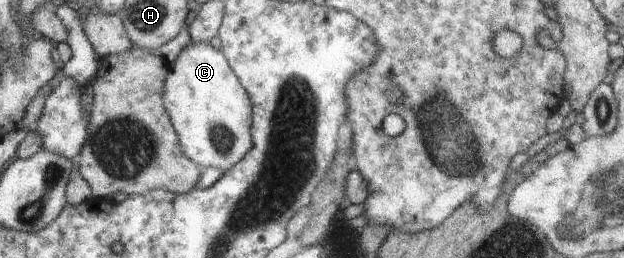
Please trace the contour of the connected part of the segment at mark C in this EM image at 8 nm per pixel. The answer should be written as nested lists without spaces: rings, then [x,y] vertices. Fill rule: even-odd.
[[[205,41],[189,43],[169,64],[169,72],[164,80],[162,101],[176,130],[183,152],[189,160],[195,161],[202,169],[219,167],[225,171],[235,166],[251,148],[252,104],[240,80],[230,69],[223,51]]]

